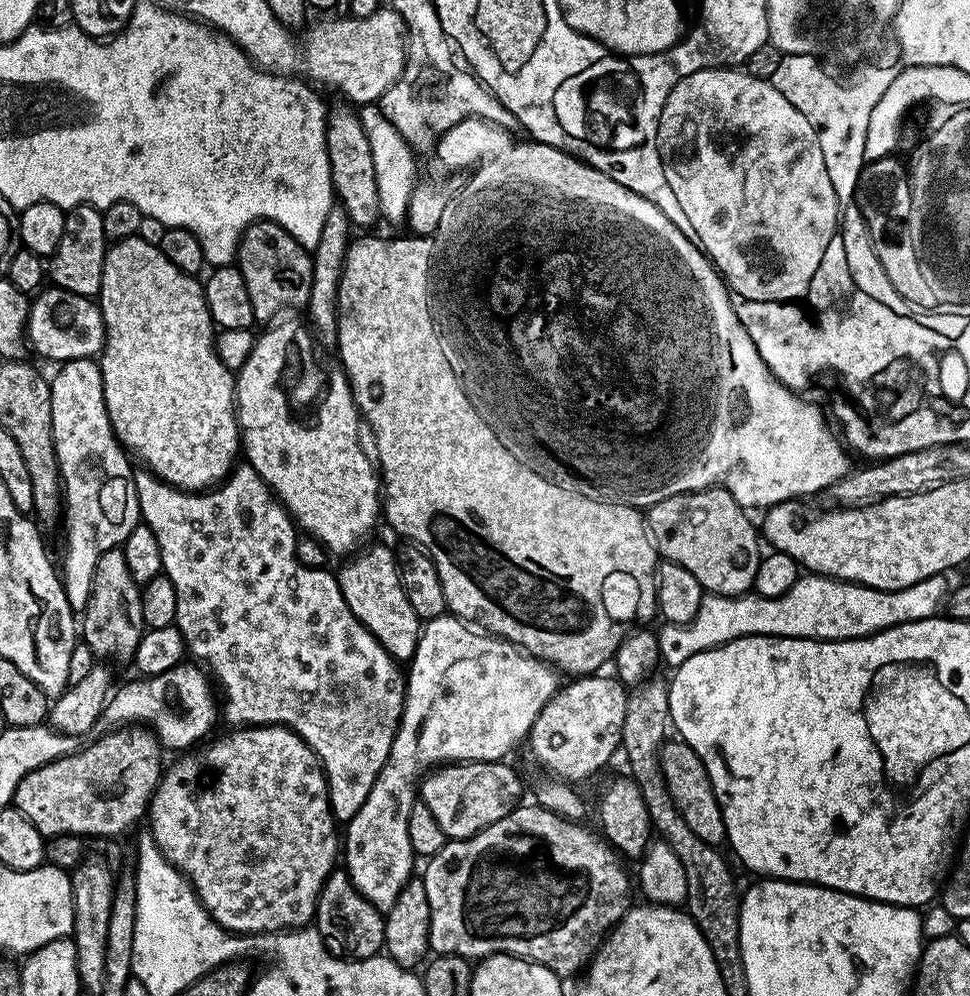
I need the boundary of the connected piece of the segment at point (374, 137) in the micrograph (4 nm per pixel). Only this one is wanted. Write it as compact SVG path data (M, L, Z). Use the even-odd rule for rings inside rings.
M363 105L358 112L363 130L366 131L370 152L373 155L374 176L378 185L380 217L392 226L400 226L409 217L408 206L412 191L416 188L416 164L413 149L397 128L384 117L379 105Z

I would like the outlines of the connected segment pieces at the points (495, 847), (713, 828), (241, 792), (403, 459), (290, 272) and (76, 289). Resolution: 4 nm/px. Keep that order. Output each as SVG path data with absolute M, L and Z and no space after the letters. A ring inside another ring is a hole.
M539 806L532 808L517 808L506 818L494 822L488 828L483 828L478 834L474 834L465 840L448 840L438 850L438 854L427 857L422 873L422 879L426 886L426 898L430 898L430 938L429 949L433 953L456 954L469 958L483 958L494 954L510 954L520 956L523 960L533 960L535 964L546 966L555 976L567 978L575 977L595 956L596 951L604 942L604 937L616 927L616 923L627 914L630 907L628 901L628 876L624 873L621 857L617 855L611 844L601 838L595 831L583 828L584 824L575 820L567 820L550 810Z
M672 738L660 750L660 769L666 782L666 790L682 818L686 818L686 826L702 838L702 842L720 846L726 840L726 822L722 818L722 810L718 798L714 794L714 786L710 782L710 774L706 774L706 766L689 744L679 738Z
M282 724L240 726L228 731L232 732L218 737L213 744L205 743L203 747L196 750L201 752L193 751L191 754L181 755L184 756L181 760L174 761L169 768L167 765L166 771L161 775L160 785L156 787L156 793L148 803L146 824L152 827L149 828L150 834L162 850L164 857L192 884L196 897L212 915L214 922L221 924L227 932L271 934L311 925L316 914L318 894L327 882L329 874L337 867L338 857L342 852L342 840L338 832L336 836L338 821L332 814L328 797L328 779L324 777L324 767L321 766L314 750L310 750L308 743L291 728L286 728Z
M360 234L348 245L348 253L342 266L340 285L338 286L338 330L336 331L335 351L340 352L340 364L356 408L360 411L363 423L372 431L372 440L376 443L374 460L378 465L378 475L382 481L382 516L388 524L411 543L423 548L438 570L442 582L442 594L446 594L447 611L465 622L479 626L483 631L501 636L512 644L523 648L529 656L537 656L545 664L551 664L561 673L569 672L572 678L579 678L601 671L604 663L615 657L618 646L628 635L630 626L644 626L648 619L657 615L656 606L656 566L658 553L652 538L648 535L648 526L641 509L598 502L570 490L562 490L554 482L534 474L490 430L490 426L476 412L470 398L464 393L464 386L454 374L446 354L442 354L440 334L432 321L433 309L430 307L430 273L432 270L432 240L424 236L396 236L387 240L384 236Z
M256 220L240 235L234 264L242 274L242 282L246 282L246 294L250 294L250 307L254 310L257 325L271 325L277 319L276 312L283 308L303 309L307 305L312 281L309 249L303 248L286 229L274 221Z
M79 204L76 208L67 209L62 226L62 242L58 242L58 250L46 264L47 279L62 290L93 298L99 297L102 270L109 247L110 241L106 238L104 214L101 209L89 204Z

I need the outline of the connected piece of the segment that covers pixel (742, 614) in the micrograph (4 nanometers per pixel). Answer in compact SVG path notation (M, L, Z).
M815 574L801 575L800 579L778 598L766 598L755 594L742 596L705 595L704 601L698 606L698 612L688 624L659 625L656 637L660 647L660 660L669 664L669 669L675 670L682 666L694 654L702 654L706 650L716 648L740 636L797 636L803 640L857 640L863 636L872 636L887 628L893 628L915 620L930 620L941 611L942 605L950 595L949 577L941 574L931 576L914 586L906 586L906 590L874 590L865 584L854 584L850 580L833 580L831 576Z

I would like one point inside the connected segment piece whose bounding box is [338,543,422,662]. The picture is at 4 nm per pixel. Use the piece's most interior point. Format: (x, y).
(371, 584)

